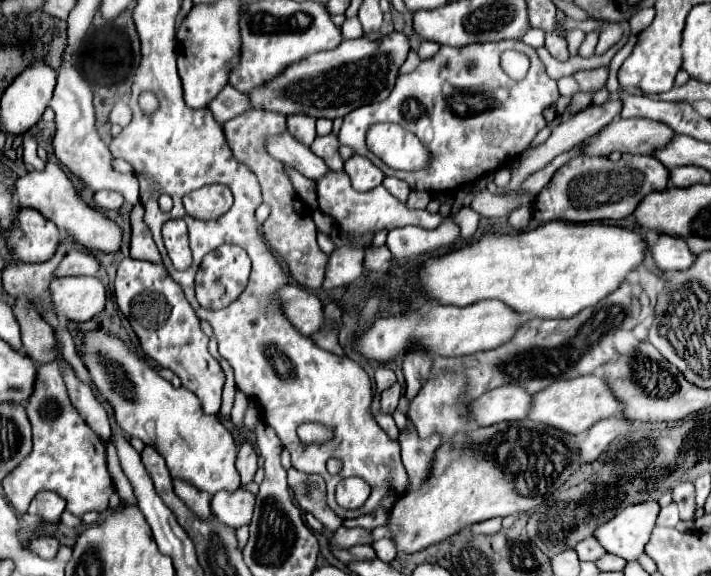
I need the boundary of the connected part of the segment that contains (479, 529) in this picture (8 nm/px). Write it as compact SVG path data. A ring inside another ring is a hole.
M489 519L489 521L481 521L481 523L475 523L469 527L473 533L485 533L485 535L491 535L491 533L499 533L501 529L501 519Z

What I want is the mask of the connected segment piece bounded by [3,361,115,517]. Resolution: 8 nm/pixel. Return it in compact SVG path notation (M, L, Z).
M59 361L37 367L35 389L25 409L33 427L33 451L3 479L5 497L11 507L17 513L27 513L31 499L39 491L49 489L57 491L67 501L67 509L77 517L83 517L87 511L107 511L115 485L107 471L105 441L99 439L75 411Z

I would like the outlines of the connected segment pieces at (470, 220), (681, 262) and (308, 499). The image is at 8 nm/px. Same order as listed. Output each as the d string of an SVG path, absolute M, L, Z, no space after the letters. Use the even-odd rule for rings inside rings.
M463 207L463 209L453 217L453 221L461 227L461 237L463 237L463 241L465 241L465 243L471 243L475 231L477 231L479 213L473 211L471 207Z
M659 235L651 245L651 255L661 271L685 271L695 261L695 255L689 251L687 243L671 235Z
M289 469L287 477L289 487L293 489L293 495L301 509L313 513L329 531L335 531L343 525L343 519L327 507L327 491L321 475L307 475L299 473L297 469Z

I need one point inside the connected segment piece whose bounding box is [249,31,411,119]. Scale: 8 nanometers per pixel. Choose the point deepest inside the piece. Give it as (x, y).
(329, 84)

